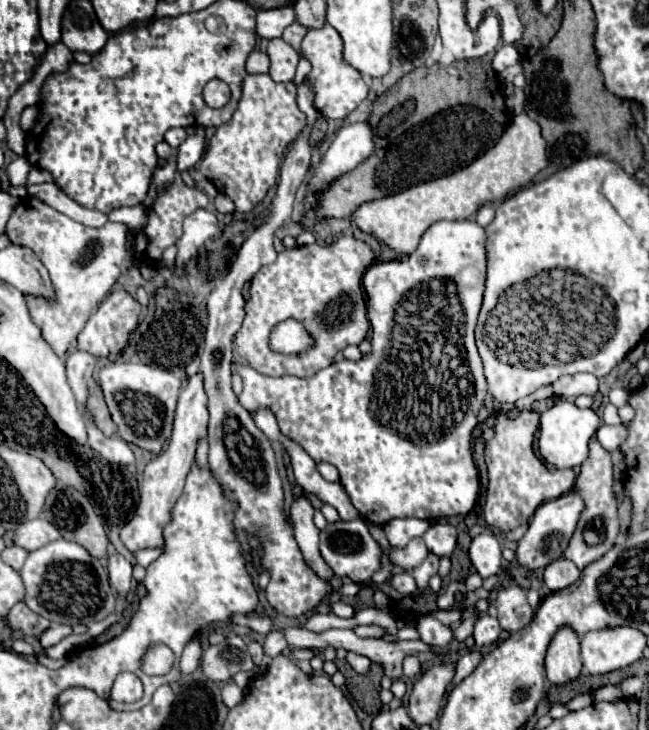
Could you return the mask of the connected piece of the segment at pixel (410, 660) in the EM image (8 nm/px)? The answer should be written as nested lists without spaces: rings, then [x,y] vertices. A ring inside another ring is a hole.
[[[408,655],[406,659],[404,659],[404,675],[406,677],[416,677],[418,673],[420,673],[420,669],[422,669],[422,663],[420,663],[420,659],[418,657],[414,657],[414,655]]]

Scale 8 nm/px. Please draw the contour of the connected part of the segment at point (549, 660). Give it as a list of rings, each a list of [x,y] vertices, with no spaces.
[[[562,627],[546,655],[546,677],[552,685],[564,685],[580,675],[582,661],[580,661],[580,639],[570,627]]]

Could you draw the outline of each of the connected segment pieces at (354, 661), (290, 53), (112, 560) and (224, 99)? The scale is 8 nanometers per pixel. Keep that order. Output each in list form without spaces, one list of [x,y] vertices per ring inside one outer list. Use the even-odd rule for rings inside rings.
[[[348,653],[348,661],[350,661],[350,665],[356,673],[366,673],[368,667],[370,667],[370,659],[362,657],[362,655],[356,655],[356,653]]]
[[[272,39],[266,47],[266,55],[270,57],[270,77],[274,81],[292,81],[296,73],[296,65],[300,61],[300,55],[284,41],[284,39]]]
[[[112,553],[108,555],[108,571],[110,571],[110,585],[124,599],[124,595],[130,591],[132,565],[120,553]]]
[[[212,79],[204,87],[204,101],[210,107],[224,107],[228,103],[228,85],[220,79]]]

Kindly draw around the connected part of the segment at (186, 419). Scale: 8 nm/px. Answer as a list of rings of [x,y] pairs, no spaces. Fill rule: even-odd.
[[[196,373],[188,379],[186,389],[178,397],[174,429],[172,429],[168,447],[160,455],[156,455],[144,469],[144,475],[142,475],[144,479],[142,479],[142,487],[140,487],[140,503],[136,507],[136,515],[120,531],[122,543],[132,553],[136,553],[144,547],[162,547],[164,545],[162,529],[164,529],[164,525],[170,523],[170,511],[184,489],[184,479],[192,467],[198,439],[206,437],[206,425],[208,425],[206,403],[208,403],[208,397],[202,387],[202,375]]]

